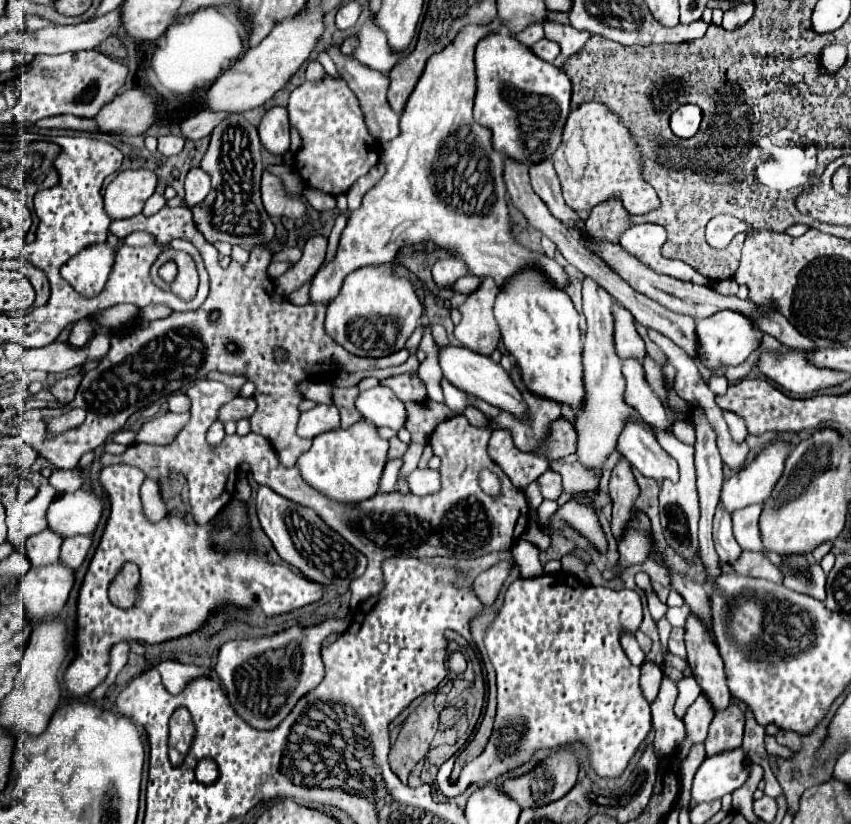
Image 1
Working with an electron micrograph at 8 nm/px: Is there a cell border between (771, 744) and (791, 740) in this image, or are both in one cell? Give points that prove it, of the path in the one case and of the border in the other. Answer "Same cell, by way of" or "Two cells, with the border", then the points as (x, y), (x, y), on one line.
Two cells, with the border (774, 737), (775, 740), (779, 744), (781, 744), (781, 746), (785, 746), (785, 748), (788, 748), (793, 753)

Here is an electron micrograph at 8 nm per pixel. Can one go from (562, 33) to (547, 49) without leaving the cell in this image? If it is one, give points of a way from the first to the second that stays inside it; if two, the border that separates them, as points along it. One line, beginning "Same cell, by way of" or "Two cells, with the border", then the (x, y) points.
Two cells, with the border (545, 37), (549, 38), (550, 40), (553, 40), (554, 42), (557, 42), (557, 45), (560, 45), (561, 52), (554, 63)

